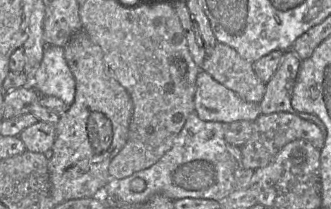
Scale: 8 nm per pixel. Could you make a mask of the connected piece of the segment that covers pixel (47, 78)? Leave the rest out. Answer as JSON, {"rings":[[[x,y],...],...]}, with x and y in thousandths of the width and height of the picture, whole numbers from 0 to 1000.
{"rings":[[[139,220],[130,282],[91,359],[91,402],[121,459],[163,459],[215,507],[227,373],[193,268],[193,225]]]}

